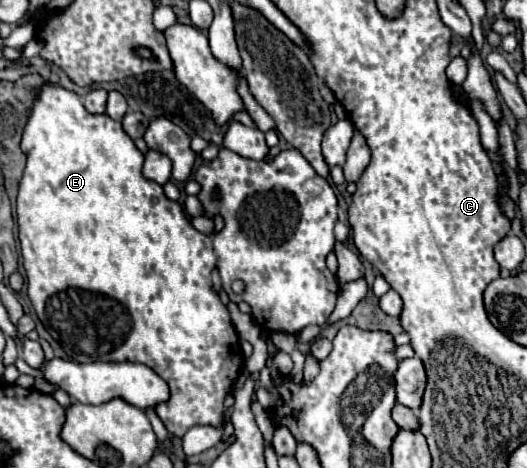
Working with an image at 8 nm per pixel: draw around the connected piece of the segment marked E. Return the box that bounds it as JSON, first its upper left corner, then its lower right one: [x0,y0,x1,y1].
[16,82,242,436]

